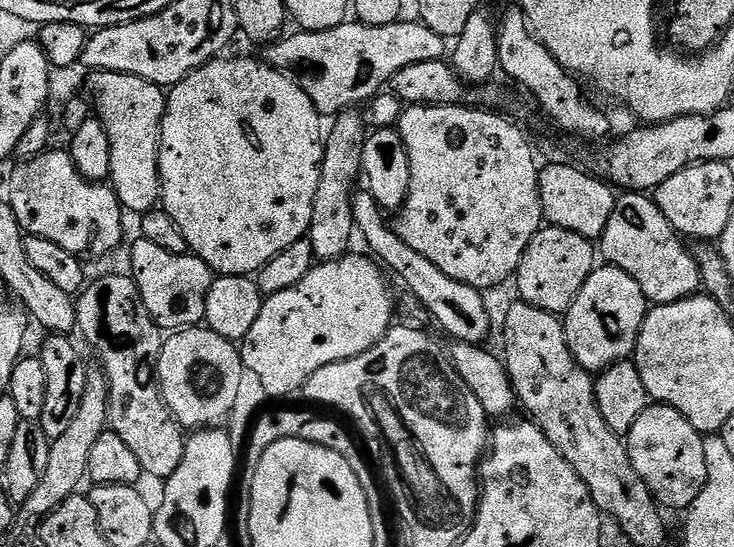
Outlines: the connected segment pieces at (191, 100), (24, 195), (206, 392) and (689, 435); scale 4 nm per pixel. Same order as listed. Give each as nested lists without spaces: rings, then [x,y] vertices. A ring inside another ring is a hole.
[[[217,58],[208,64],[193,70],[182,82],[178,82],[167,93],[168,105],[162,118],[162,134],[160,135],[160,204],[162,211],[174,218],[174,226],[182,230],[182,238],[186,238],[191,255],[212,267],[213,273],[221,276],[252,276],[259,272],[274,254],[282,254],[286,246],[294,246],[294,242],[305,239],[308,227],[312,224],[314,214],[314,194],[318,194],[320,172],[324,168],[324,146],[326,128],[320,125],[322,114],[310,102],[310,98],[278,68],[271,68],[263,59],[256,60],[224,60]]]
[[[49,150],[17,165],[8,180],[6,199],[18,218],[21,232],[46,238],[81,258],[107,257],[125,243],[125,211],[120,207],[120,199],[107,183],[82,178],[78,166],[74,166],[71,151]]]
[[[207,326],[173,331],[165,339],[164,348],[160,351],[160,361],[156,363],[156,380],[160,385],[160,393],[164,395],[164,401],[173,418],[185,430],[223,425],[223,420],[235,410],[236,403],[240,400],[240,387],[244,384],[244,376],[246,377],[246,369],[239,347],[233,341],[214,334]]]
[[[649,403],[648,408],[634,422],[629,430],[626,443],[630,462],[634,462],[634,470],[646,482],[646,486],[656,497],[657,505],[668,508],[686,510],[702,494],[702,486],[706,482],[706,450],[704,436],[678,410],[665,404]]]

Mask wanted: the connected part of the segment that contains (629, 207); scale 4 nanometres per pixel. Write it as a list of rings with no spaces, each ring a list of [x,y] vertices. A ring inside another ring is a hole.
[[[643,192],[617,195],[614,214],[610,214],[610,222],[606,222],[606,230],[600,235],[598,252],[605,265],[630,274],[638,282],[649,305],[678,302],[701,291],[698,262],[680,233],[666,222],[666,214],[658,210],[651,195]]]

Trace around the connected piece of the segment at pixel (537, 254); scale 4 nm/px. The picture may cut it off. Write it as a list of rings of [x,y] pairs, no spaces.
[[[544,226],[538,234],[534,234],[530,246],[526,246],[514,277],[514,285],[520,291],[519,299],[523,303],[538,306],[538,310],[564,314],[574,298],[578,298],[586,278],[590,278],[597,264],[598,252],[593,241],[570,230]]]

